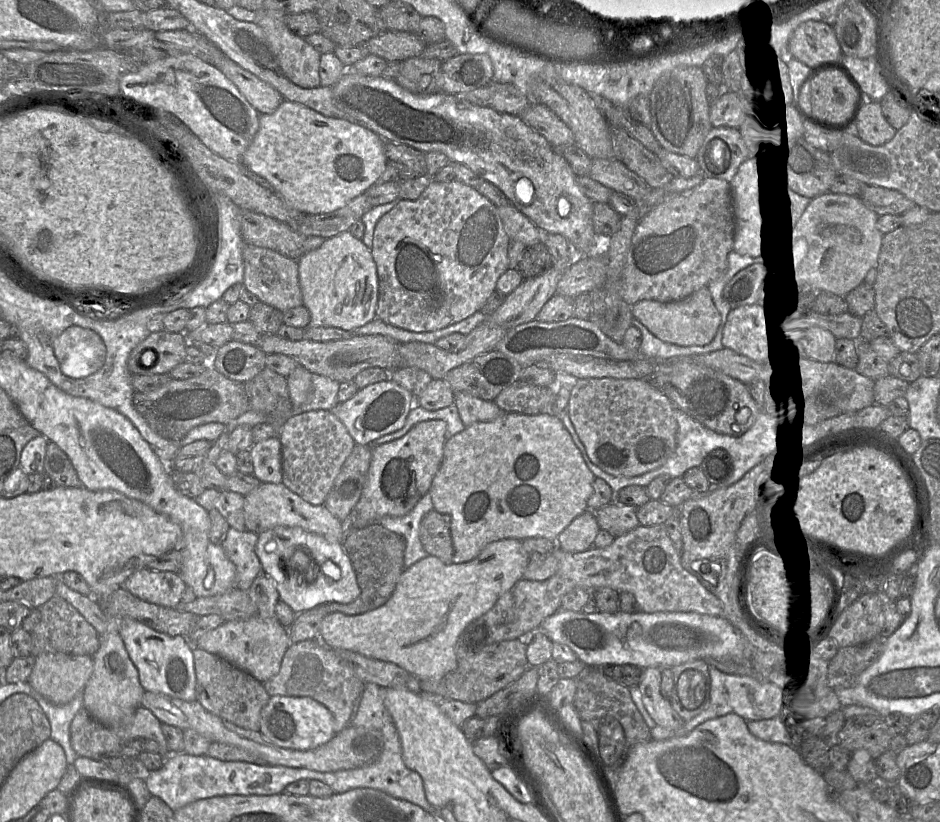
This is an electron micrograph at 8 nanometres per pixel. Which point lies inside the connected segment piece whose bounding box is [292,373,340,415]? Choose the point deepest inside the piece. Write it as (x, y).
(324, 394)

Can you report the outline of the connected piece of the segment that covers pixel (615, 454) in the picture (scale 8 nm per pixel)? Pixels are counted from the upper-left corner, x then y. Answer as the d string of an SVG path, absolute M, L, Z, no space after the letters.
M578 379L568 412L590 460L613 476L645 474L662 466L675 451L675 405L647 379Z

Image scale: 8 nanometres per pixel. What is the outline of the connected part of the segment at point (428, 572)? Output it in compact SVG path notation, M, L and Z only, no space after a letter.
M512 538L494 541L488 544L477 557L465 563L444 563L438 557L429 555L404 570L392 597L386 604L375 610L357 615L346 615L340 612L330 613L322 621L319 637L327 646L331 647L332 649L350 650L373 659L397 664L408 671L411 675L417 677L420 681L420 686L421 683L440 683L448 673L457 668L456 645L466 627L473 621L486 614L503 594L509 591L519 580L524 577L524 573L530 562L530 554L524 549L522 541L523 540Z

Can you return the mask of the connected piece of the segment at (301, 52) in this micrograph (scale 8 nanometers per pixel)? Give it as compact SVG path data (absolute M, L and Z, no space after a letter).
M269 9L255 12L257 12L256 24L262 28L285 77L302 88L320 86L319 65L321 54L307 43L304 38L290 31L286 24L288 14L282 10Z

